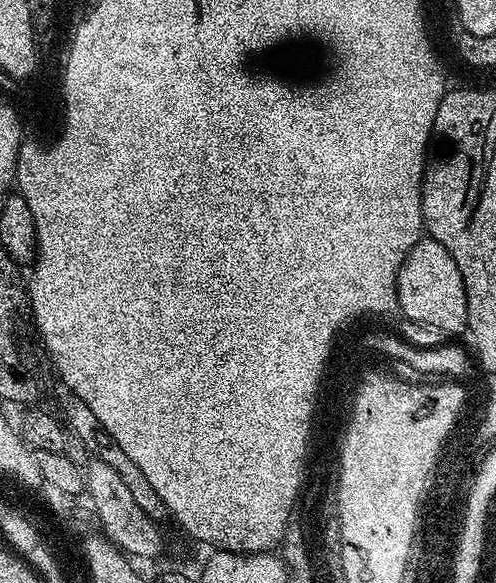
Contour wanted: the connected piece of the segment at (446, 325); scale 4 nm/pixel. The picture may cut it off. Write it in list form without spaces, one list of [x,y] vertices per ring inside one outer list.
[[[421,238],[411,247],[399,268],[395,289],[399,299],[398,311],[403,311],[413,323],[436,328],[439,332],[467,332],[467,303],[461,270],[457,270],[453,254],[449,254],[441,242]]]

